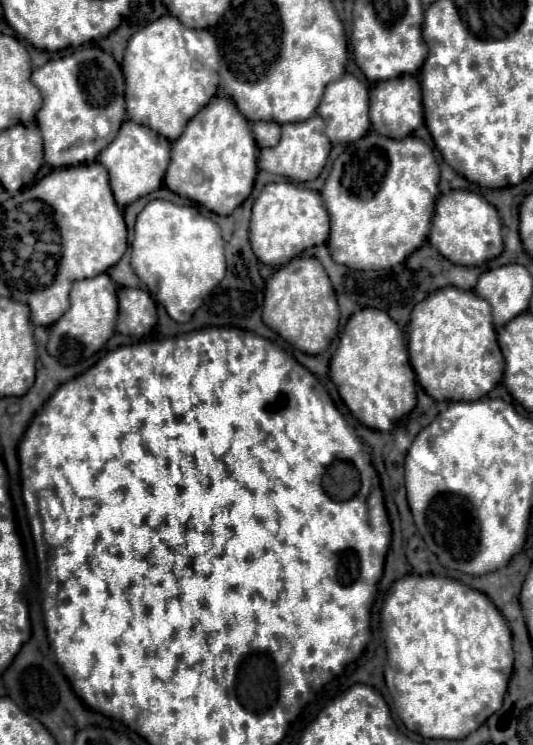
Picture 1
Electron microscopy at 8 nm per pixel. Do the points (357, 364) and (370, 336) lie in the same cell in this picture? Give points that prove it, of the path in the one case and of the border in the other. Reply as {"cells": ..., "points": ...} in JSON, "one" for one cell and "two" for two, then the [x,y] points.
{"cells":"one","points":[[355,354]]}

